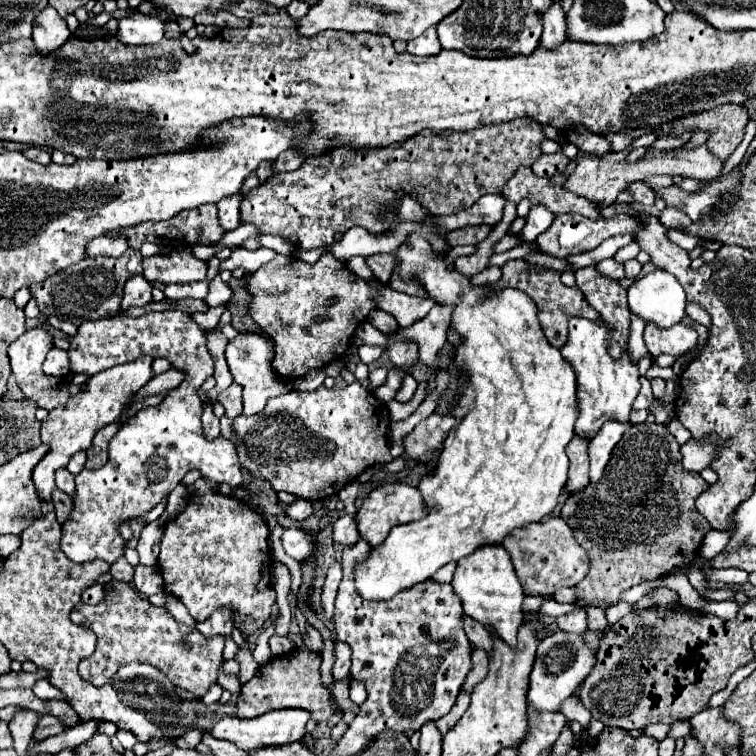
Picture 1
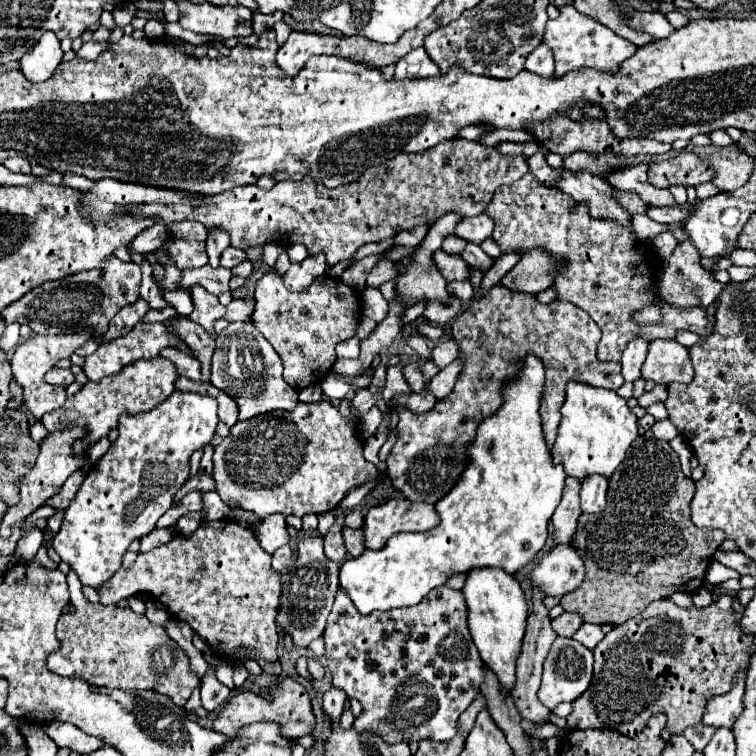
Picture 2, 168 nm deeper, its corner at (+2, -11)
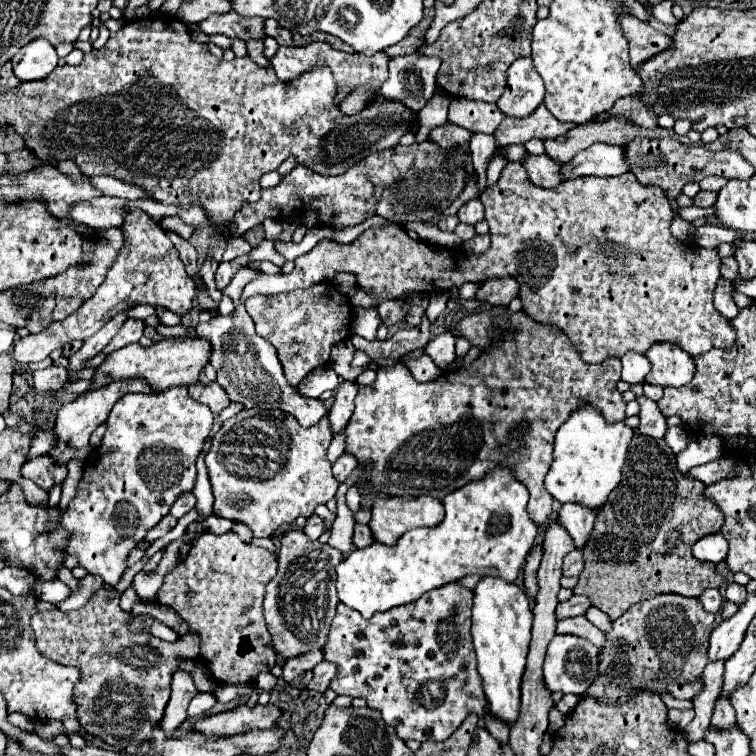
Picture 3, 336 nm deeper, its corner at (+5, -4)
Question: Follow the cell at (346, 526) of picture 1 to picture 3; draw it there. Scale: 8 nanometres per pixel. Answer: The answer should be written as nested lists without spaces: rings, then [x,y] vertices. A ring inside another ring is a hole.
[[[357,524],[355,526],[355,536],[353,536],[353,544],[355,548],[365,548],[369,544],[373,544],[375,538],[373,538],[373,532],[369,526],[363,526],[363,524]]]

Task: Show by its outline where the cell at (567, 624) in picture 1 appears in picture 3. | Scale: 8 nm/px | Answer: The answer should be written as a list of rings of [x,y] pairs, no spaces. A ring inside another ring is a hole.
[[[571,596],[569,600],[565,602],[559,602],[557,604],[557,618],[569,618],[569,616],[579,616],[579,614],[585,614],[591,606],[591,600],[589,596]]]

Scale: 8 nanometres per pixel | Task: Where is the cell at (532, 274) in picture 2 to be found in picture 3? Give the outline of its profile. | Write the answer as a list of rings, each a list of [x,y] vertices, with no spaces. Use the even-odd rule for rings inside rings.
[[[495,278],[481,284],[475,298],[491,306],[509,306],[509,302],[517,296],[517,292],[519,284],[513,278]]]

